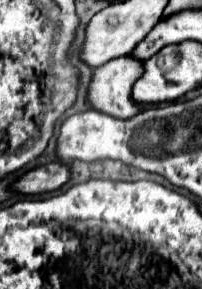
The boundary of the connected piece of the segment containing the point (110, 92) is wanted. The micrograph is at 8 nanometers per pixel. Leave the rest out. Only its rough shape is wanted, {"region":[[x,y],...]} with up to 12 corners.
{"region":[[127,54],[95,68],[93,108],[115,118],[139,112],[131,88],[145,72]]}

